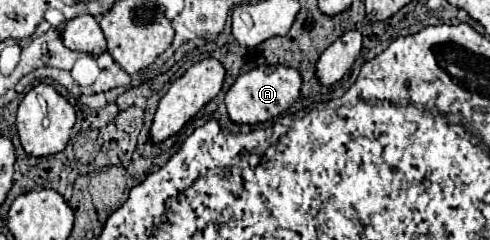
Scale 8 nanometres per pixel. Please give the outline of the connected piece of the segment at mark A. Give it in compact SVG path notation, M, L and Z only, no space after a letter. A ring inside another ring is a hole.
M264 66L252 68L236 78L232 88L226 92L226 108L228 116L236 124L258 124L266 122L270 118L276 118L284 110L288 110L300 96L300 86L302 86L302 76L296 68L290 66L276 66L274 74L266 74Z

